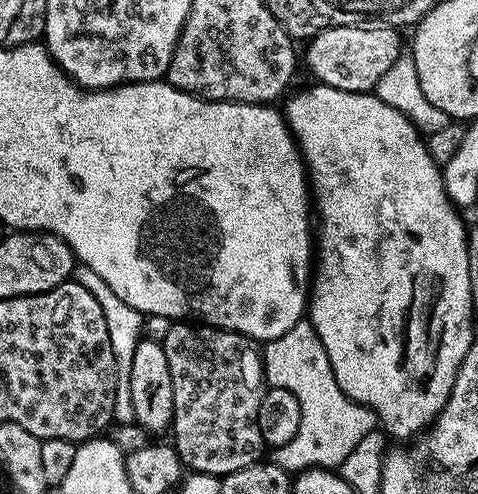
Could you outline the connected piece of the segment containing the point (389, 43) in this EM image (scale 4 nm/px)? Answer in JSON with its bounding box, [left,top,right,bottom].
[306,24,405,92]

